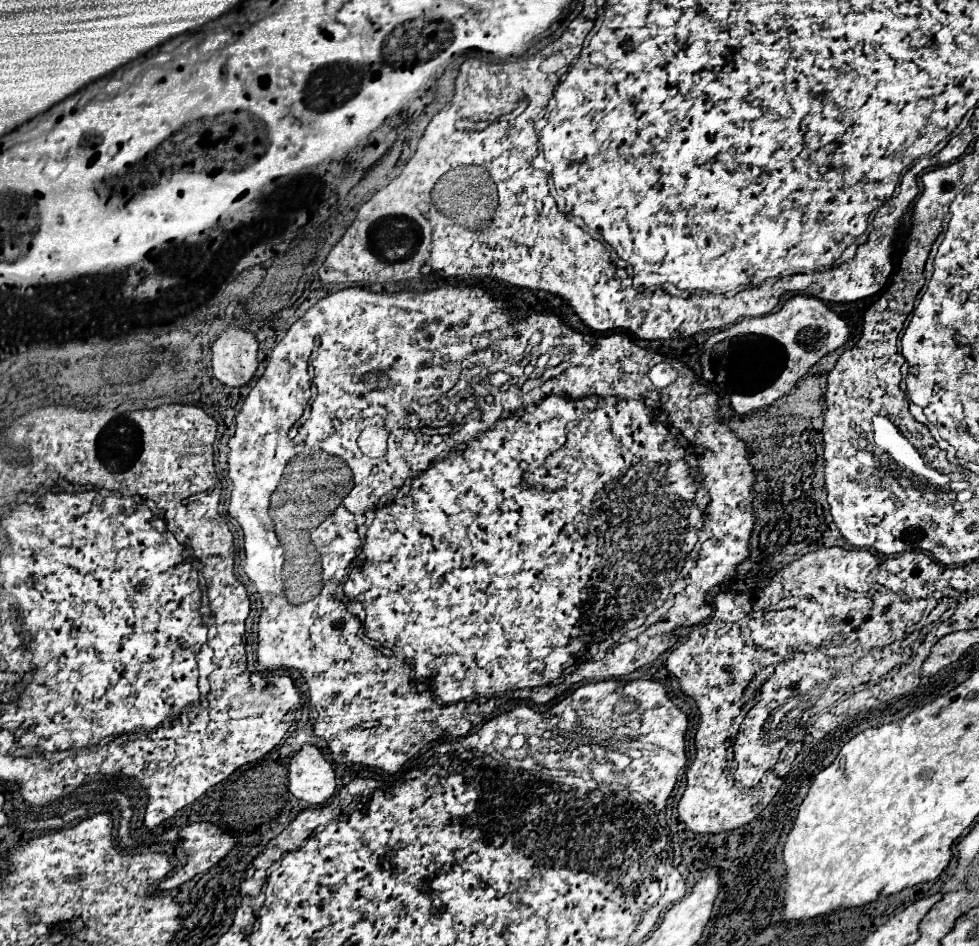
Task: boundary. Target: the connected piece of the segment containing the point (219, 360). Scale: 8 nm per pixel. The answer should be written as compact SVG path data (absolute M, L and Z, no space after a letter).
M228 324L212 344L214 376L226 386L244 386L254 376L258 360L258 340L252 332Z

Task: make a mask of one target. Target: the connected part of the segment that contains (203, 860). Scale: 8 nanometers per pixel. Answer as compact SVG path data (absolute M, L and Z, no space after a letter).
M202 822L202 824L190 824L178 832L178 840L182 840L182 848L186 854L186 864L178 870L174 870L174 876L166 876L158 890L174 890L180 884L188 882L200 872L206 872L214 864L218 864L232 846L236 846L236 838L232 838L230 832L224 832L222 828Z

